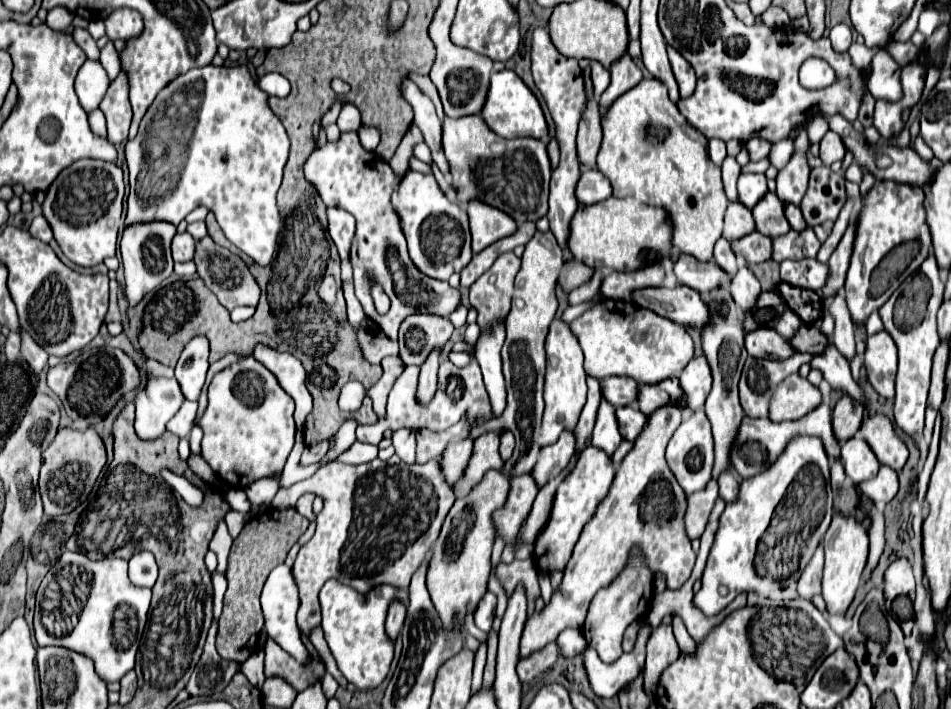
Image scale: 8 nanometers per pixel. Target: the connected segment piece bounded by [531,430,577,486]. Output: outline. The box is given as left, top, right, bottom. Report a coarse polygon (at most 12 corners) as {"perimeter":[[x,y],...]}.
{"perimeter":[[575,430],[541,448],[535,470],[539,486],[559,476],[575,452]]}

